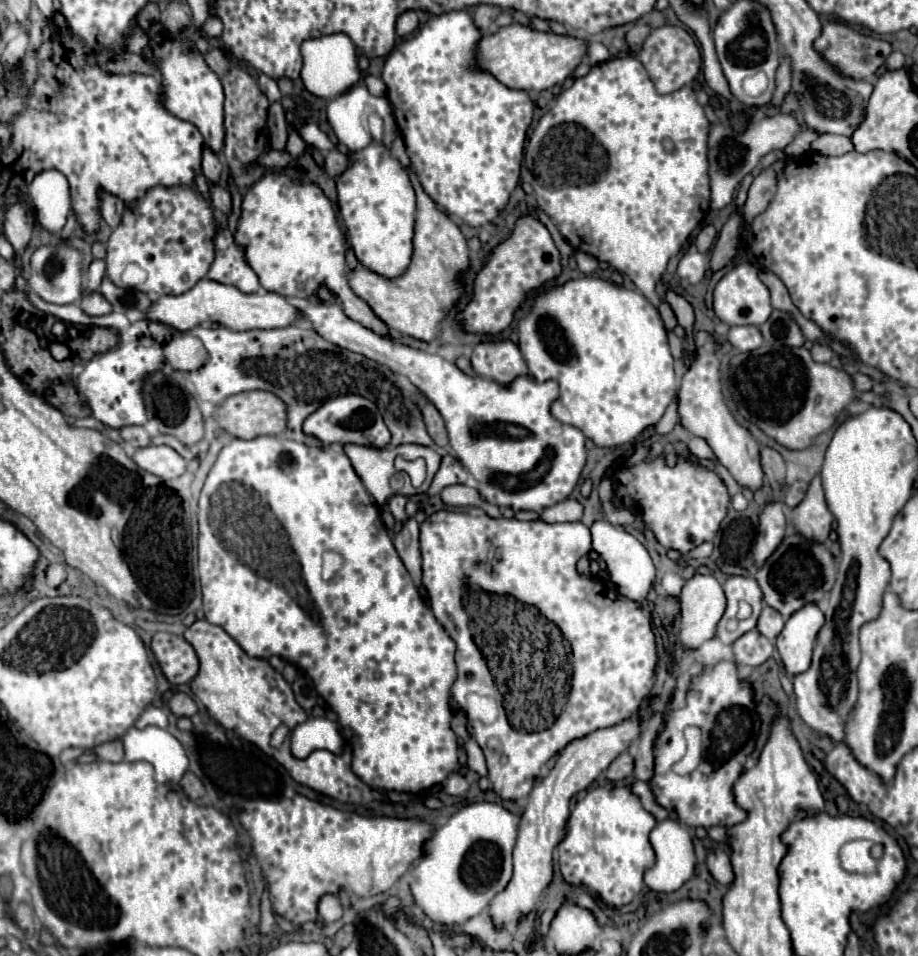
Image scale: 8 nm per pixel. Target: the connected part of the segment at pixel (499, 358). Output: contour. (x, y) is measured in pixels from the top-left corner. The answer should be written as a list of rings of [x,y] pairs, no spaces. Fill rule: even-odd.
[[[508,339],[478,343],[470,361],[480,377],[490,377],[504,385],[510,383],[514,377],[528,373],[518,345]]]

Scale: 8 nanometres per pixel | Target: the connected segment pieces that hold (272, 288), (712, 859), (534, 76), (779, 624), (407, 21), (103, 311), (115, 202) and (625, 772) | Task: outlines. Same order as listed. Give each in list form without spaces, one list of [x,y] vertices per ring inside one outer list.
[[[266,169],[244,193],[234,241],[244,249],[248,265],[256,271],[266,291],[284,297],[310,297],[318,287],[326,287],[340,299],[344,313],[352,321],[388,337],[386,325],[348,285],[344,233],[340,231],[332,201],[316,183],[306,181],[302,175],[292,177],[286,169]]]
[[[718,845],[710,847],[708,849],[708,855],[706,855],[706,865],[708,865],[708,871],[712,873],[712,877],[722,883],[722,885],[730,885],[732,879],[734,879],[734,873],[732,873],[732,867],[730,867],[730,857],[724,849],[720,849]]]
[[[520,23],[500,27],[496,33],[486,35],[478,45],[480,67],[488,69],[506,87],[526,91],[544,91],[554,85],[560,85],[568,75],[574,73],[586,53],[588,45],[580,37],[556,35],[552,31],[544,33]]]
[[[764,605],[760,617],[758,617],[758,631],[768,637],[770,641],[774,641],[778,637],[778,633],[784,627],[784,619],[776,609],[770,609],[768,605]]]
[[[406,11],[396,21],[396,33],[400,37],[406,37],[406,35],[414,33],[416,27],[418,27],[418,15],[416,15],[416,11]]]
[[[88,291],[84,293],[80,307],[84,313],[88,315],[108,315],[112,313],[112,305],[106,301],[106,297],[102,297],[102,293],[98,291]]]
[[[100,191],[100,215],[110,227],[116,227],[120,223],[124,207],[126,205],[122,199],[118,199],[106,191]]]
[[[630,753],[618,755],[610,767],[606,769],[606,777],[612,781],[622,781],[624,777],[630,777],[634,773],[634,757]]]

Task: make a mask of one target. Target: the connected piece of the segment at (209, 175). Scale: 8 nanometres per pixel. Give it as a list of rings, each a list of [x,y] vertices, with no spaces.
[[[204,145],[204,149],[202,149],[202,173],[204,173],[206,181],[218,183],[220,171],[222,171],[222,163],[220,163],[218,155],[208,145]]]

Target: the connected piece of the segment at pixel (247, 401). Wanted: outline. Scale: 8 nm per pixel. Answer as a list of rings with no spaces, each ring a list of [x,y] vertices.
[[[246,391],[228,397],[216,411],[224,433],[240,439],[254,439],[258,435],[280,435],[286,429],[286,405],[280,397],[266,391]]]

